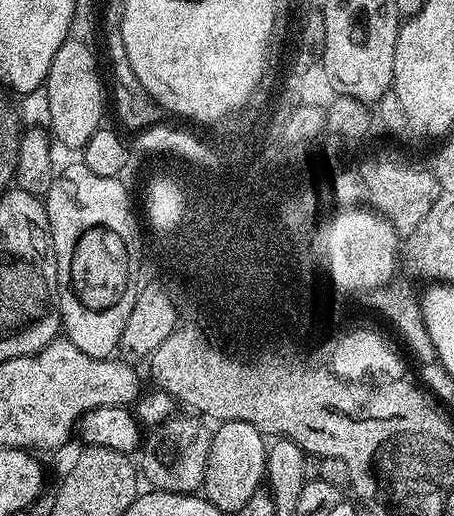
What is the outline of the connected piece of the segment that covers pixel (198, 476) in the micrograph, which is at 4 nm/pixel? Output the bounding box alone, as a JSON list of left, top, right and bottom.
[139,412,213,494]

